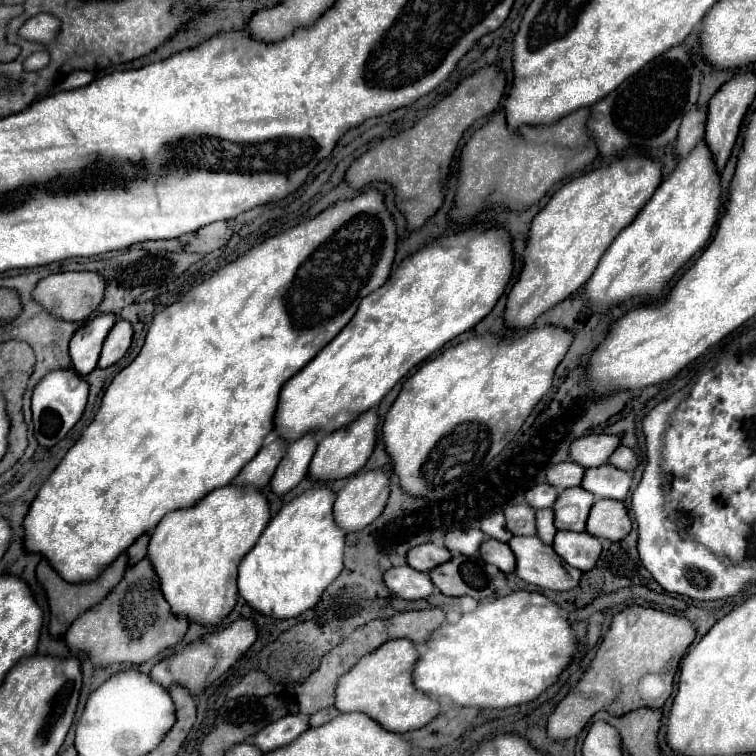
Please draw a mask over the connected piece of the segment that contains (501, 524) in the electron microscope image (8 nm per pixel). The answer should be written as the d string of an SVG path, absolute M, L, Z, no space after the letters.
M502 512L484 518L484 520L480 522L480 530L482 530L488 538L496 538L496 540L500 540L500 542L508 542L508 540L512 538L510 532L506 530L506 520L504 520L504 514L502 514Z

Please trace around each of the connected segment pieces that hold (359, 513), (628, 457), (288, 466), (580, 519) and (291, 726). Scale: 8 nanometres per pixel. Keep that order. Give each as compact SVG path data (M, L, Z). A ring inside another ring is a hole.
M370 470L352 476L336 494L334 520L346 534L360 532L376 520L388 500L388 474Z
M618 446L618 450L614 450L614 454L610 456L610 464L614 464L620 470L634 470L638 466L638 458L630 448Z
M310 434L300 438L298 442L288 444L286 456L278 464L278 468L270 480L270 490L276 496L284 496L306 476L306 468L312 460L314 450L316 450L316 438Z
M578 486L562 490L552 506L554 526L558 530L582 532L586 528L586 518L594 500L596 498L592 494L588 494L586 490L580 490Z
M288 714L276 722L272 722L270 726L266 726L264 730L260 730L254 736L254 744L262 750L262 752L272 752L276 748L282 748L286 744L292 744L300 734L304 734L306 730L310 730L310 722L308 716L302 714Z

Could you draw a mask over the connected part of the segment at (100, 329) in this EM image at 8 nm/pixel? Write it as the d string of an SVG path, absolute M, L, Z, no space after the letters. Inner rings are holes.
M100 314L76 330L76 334L70 340L70 358L72 368L78 376L86 376L96 368L102 342L108 336L114 322L114 314Z

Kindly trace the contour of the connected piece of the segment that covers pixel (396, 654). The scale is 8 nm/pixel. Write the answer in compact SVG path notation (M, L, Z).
M390 640L372 654L364 656L348 674L338 680L336 706L340 712L364 712L386 726L390 732L404 734L426 726L440 714L440 702L422 694L412 682L412 668L418 660L418 648L410 640Z

